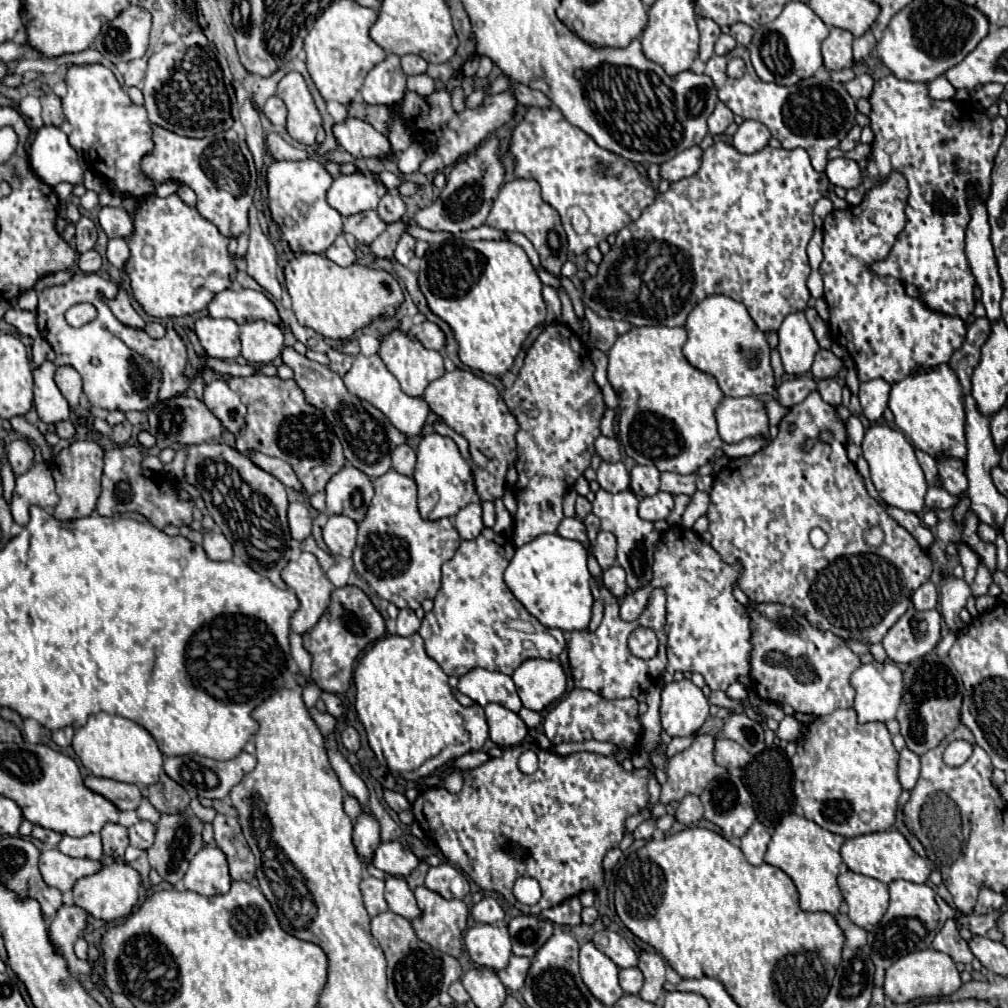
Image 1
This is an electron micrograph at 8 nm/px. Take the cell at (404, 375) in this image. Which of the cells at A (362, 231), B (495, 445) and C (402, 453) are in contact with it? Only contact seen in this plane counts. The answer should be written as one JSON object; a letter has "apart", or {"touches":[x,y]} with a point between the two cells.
{"A":"apart","B":{"touches":[430,383]},"C":"apart"}

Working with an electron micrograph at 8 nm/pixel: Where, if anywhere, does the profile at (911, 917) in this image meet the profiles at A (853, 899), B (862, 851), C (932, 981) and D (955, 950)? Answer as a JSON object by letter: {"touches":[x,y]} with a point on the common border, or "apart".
{"A":{"touches":[885,910]},"B":{"touches":[909,881]},"C":{"touches":[899,958]},"D":{"touches":[939,930]}}

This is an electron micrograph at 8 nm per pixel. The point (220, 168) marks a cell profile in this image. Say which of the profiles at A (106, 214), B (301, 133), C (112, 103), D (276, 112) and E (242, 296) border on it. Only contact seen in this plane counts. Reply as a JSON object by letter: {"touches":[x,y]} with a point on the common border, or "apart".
{"A":"apart","B":"apart","C":{"touches":[148,155]},"D":"apart","E":"apart"}

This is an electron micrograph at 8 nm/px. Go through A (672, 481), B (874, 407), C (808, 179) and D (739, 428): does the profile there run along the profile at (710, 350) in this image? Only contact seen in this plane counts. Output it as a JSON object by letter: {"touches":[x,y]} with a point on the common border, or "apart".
{"A":"apart","B":"apart","C":{"touches":[734,300]},"D":{"touches":[743,396]}}

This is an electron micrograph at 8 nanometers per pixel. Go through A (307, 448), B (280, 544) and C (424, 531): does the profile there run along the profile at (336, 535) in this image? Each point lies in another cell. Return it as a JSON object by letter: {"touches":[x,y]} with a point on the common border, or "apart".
{"A":"apart","B":"apart","C":{"touches":[355,541]}}

